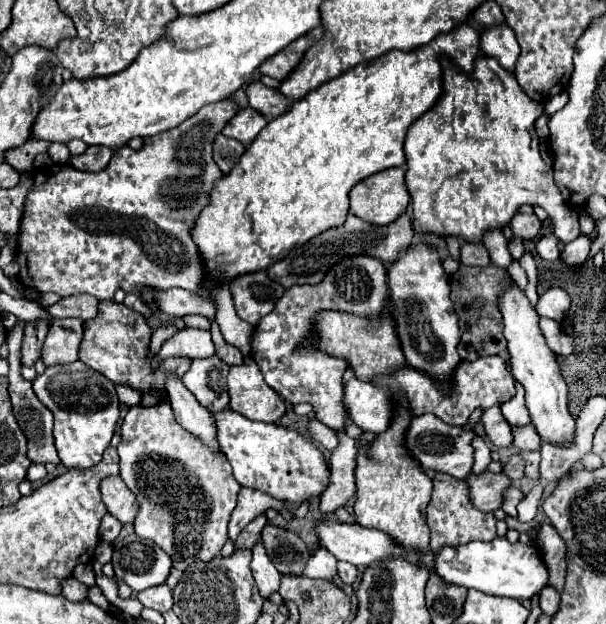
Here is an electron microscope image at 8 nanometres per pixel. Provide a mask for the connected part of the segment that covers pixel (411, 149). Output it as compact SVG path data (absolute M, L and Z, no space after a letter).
M478 58L474 72L454 72L454 80L444 80L440 102L416 120L406 136L406 186L412 198L414 232L434 232L438 236L456 236L464 242L482 242L488 230L500 230L510 224L522 204L540 206L554 224L554 234L568 244L580 236L578 212L564 204L554 184L554 174L546 174L546 162L540 156L540 138L534 130L536 118L544 114L544 104L532 100L516 82L514 74L506 74L494 58Z

